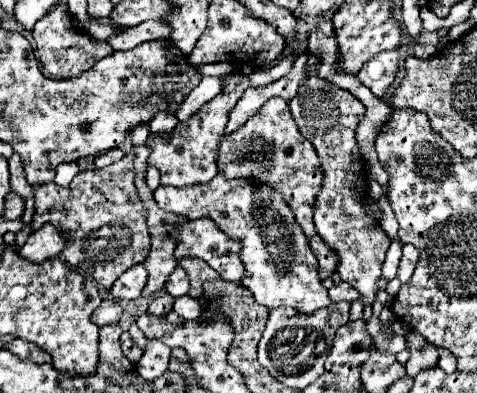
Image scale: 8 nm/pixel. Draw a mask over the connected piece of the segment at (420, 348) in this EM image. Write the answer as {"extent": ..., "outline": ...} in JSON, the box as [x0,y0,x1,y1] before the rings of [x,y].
{"extent":[404,330,440,376],"outline":[[[414,330],[408,332],[406,342],[408,342],[408,350],[410,350],[410,358],[404,364],[408,376],[416,376],[418,372],[422,372],[426,368],[438,366],[440,352],[436,350],[436,346],[430,346],[422,336],[418,336],[418,332],[414,332]]]}

